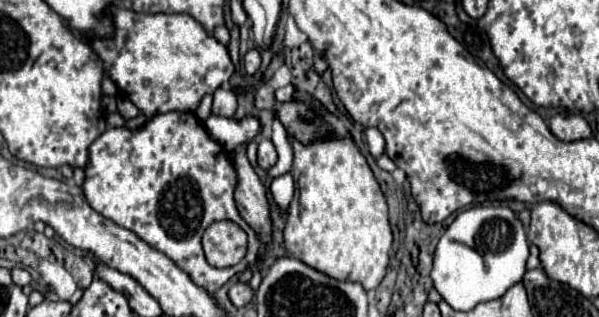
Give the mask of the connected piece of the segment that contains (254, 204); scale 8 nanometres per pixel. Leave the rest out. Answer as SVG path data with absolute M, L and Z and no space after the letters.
M238 148L228 154L232 166L236 168L236 188L234 188L234 200L240 208L240 214L256 232L260 232L260 240L268 242L270 240L270 206L266 200L266 190L256 176L254 168L250 166L246 158L246 148Z

